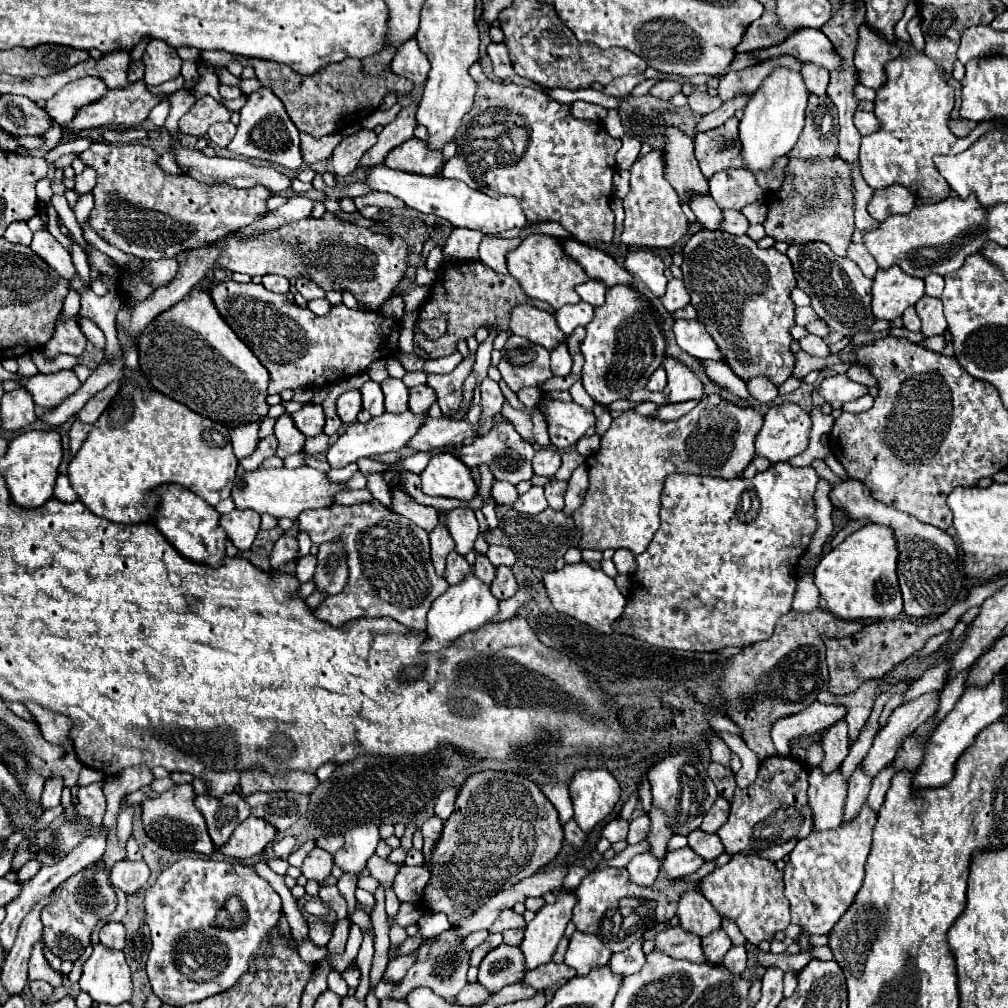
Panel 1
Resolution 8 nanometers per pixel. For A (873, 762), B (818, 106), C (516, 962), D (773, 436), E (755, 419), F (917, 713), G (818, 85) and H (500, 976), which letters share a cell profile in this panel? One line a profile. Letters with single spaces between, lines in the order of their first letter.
A F
B
C H
D
E
G

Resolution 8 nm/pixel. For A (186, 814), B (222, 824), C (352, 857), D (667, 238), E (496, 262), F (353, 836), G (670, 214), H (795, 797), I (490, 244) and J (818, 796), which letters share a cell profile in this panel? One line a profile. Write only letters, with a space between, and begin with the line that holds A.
A
B
C F
D G
E I
H
J

